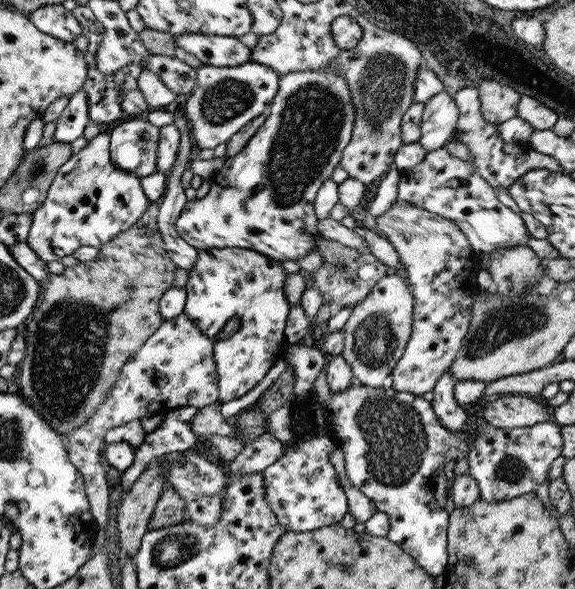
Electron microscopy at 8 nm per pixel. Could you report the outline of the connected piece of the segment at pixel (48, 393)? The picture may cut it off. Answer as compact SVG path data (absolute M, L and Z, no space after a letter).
M158 202L150 203L142 216L130 228L119 232L98 248L99 251L94 260L79 262L71 267L66 267L60 274L49 274L48 279L41 286L37 307L23 324L25 354L22 358L22 364L20 364L18 377L20 395L28 403L28 406L31 406L32 410L61 436L62 440L67 438L68 430L80 428L82 424L86 424L90 420L90 416L98 410L97 406L114 384L122 365L136 350L140 349L145 340L164 322L158 312L158 300L164 295L164 291L170 288L177 266L167 257L163 247L163 240L157 225L158 207Z

